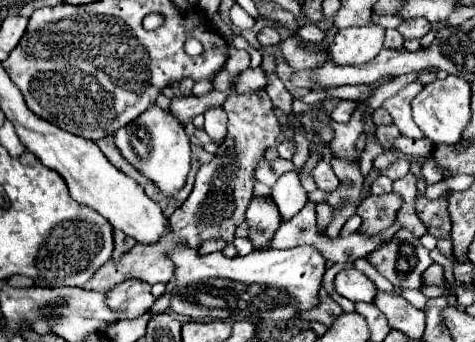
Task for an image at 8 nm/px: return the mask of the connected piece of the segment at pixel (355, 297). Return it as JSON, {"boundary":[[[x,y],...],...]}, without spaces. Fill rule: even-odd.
{"boundary":[[[346,268],[340,270],[334,278],[336,292],[348,298],[350,302],[374,302],[376,298],[376,284],[356,268]]]}

